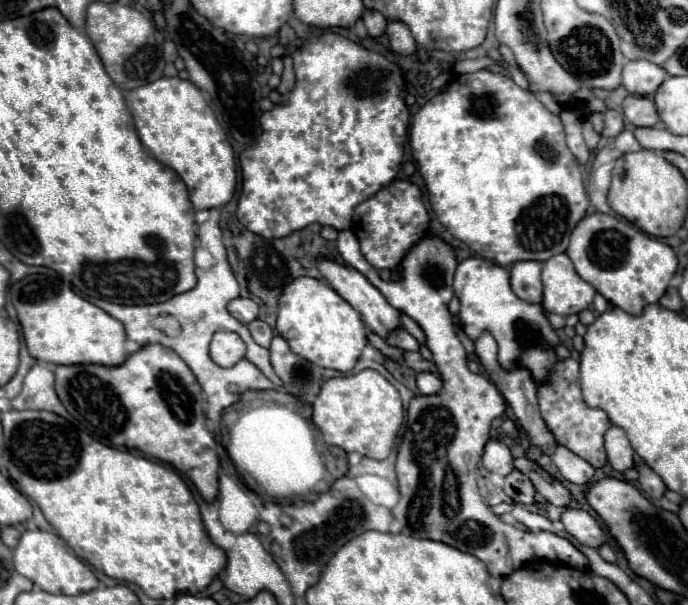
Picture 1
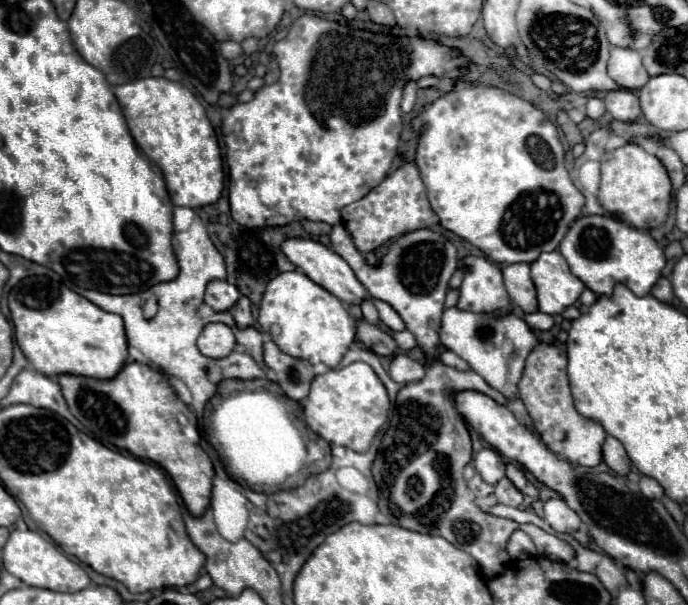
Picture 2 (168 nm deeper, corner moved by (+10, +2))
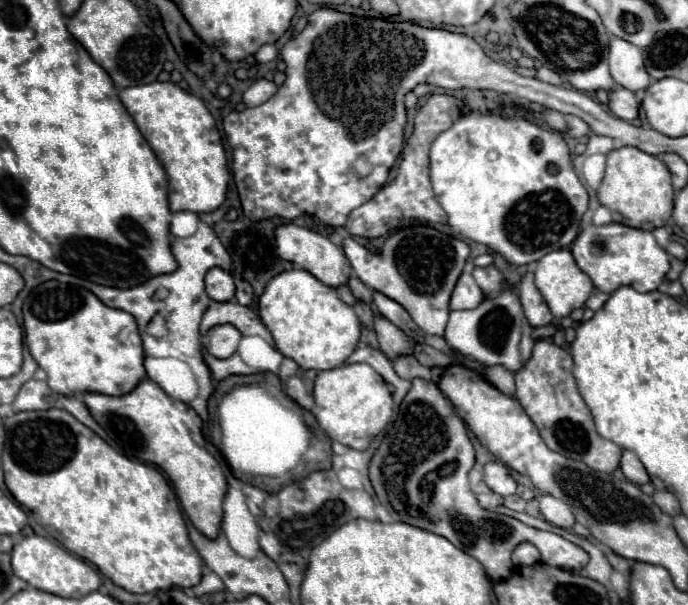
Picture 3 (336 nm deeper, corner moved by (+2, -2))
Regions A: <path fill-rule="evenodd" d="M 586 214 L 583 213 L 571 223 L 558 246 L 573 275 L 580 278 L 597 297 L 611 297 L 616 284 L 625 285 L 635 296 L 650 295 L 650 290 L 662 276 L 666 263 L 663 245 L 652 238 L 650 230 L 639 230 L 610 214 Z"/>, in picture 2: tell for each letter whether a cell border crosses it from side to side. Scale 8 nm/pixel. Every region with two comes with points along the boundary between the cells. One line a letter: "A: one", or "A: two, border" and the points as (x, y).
A: one

